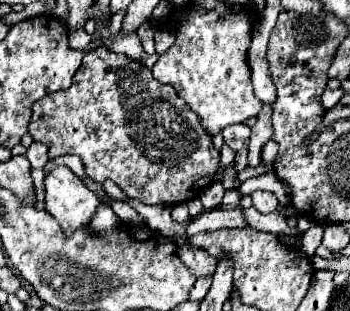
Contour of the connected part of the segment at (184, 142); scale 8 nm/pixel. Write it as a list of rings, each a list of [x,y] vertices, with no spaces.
[[[106,47],[88,51],[74,75],[72,87],[46,95],[32,111],[30,135],[34,141],[50,143],[50,159],[58,155],[78,155],[90,179],[96,183],[110,179],[122,187],[128,197],[138,199],[144,205],[162,203],[172,207],[174,203],[186,203],[198,197],[200,191],[214,181],[214,175],[220,169],[220,151],[212,145],[210,135],[200,125],[200,117],[176,95],[174,87],[156,81],[152,71],[140,61],[112,53]]]

